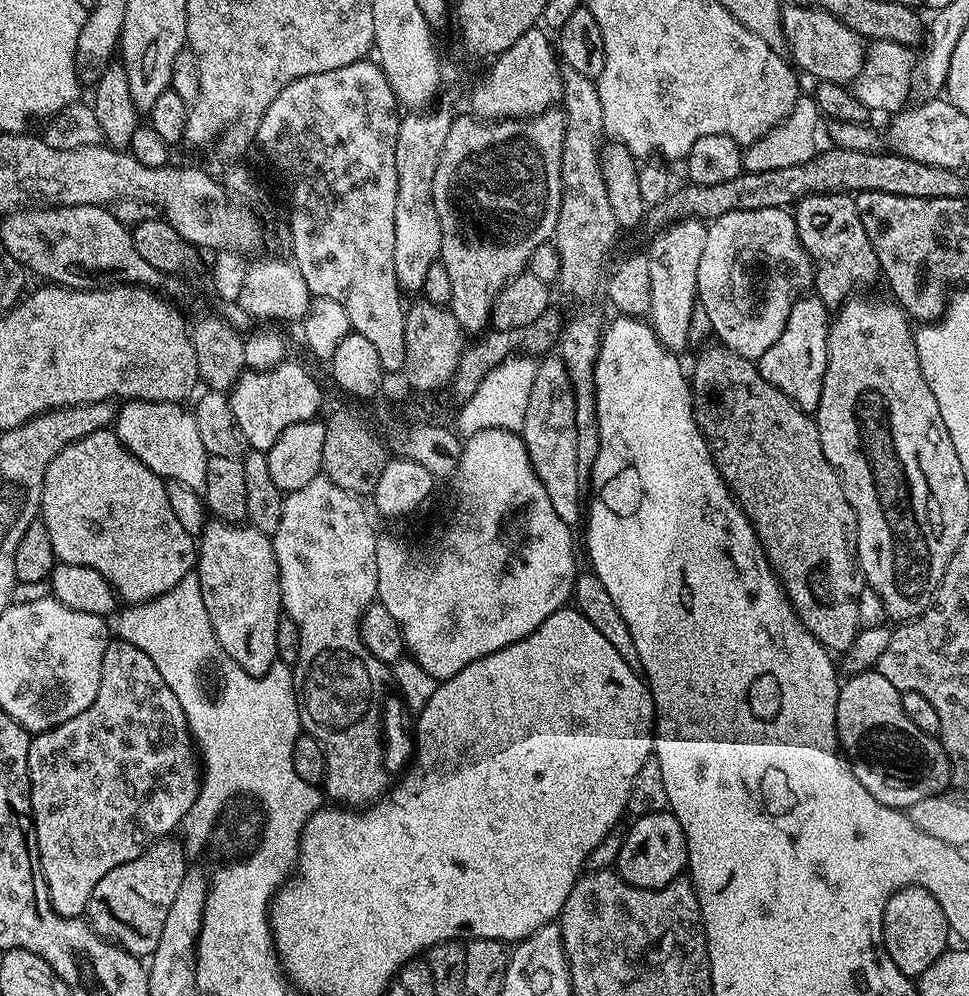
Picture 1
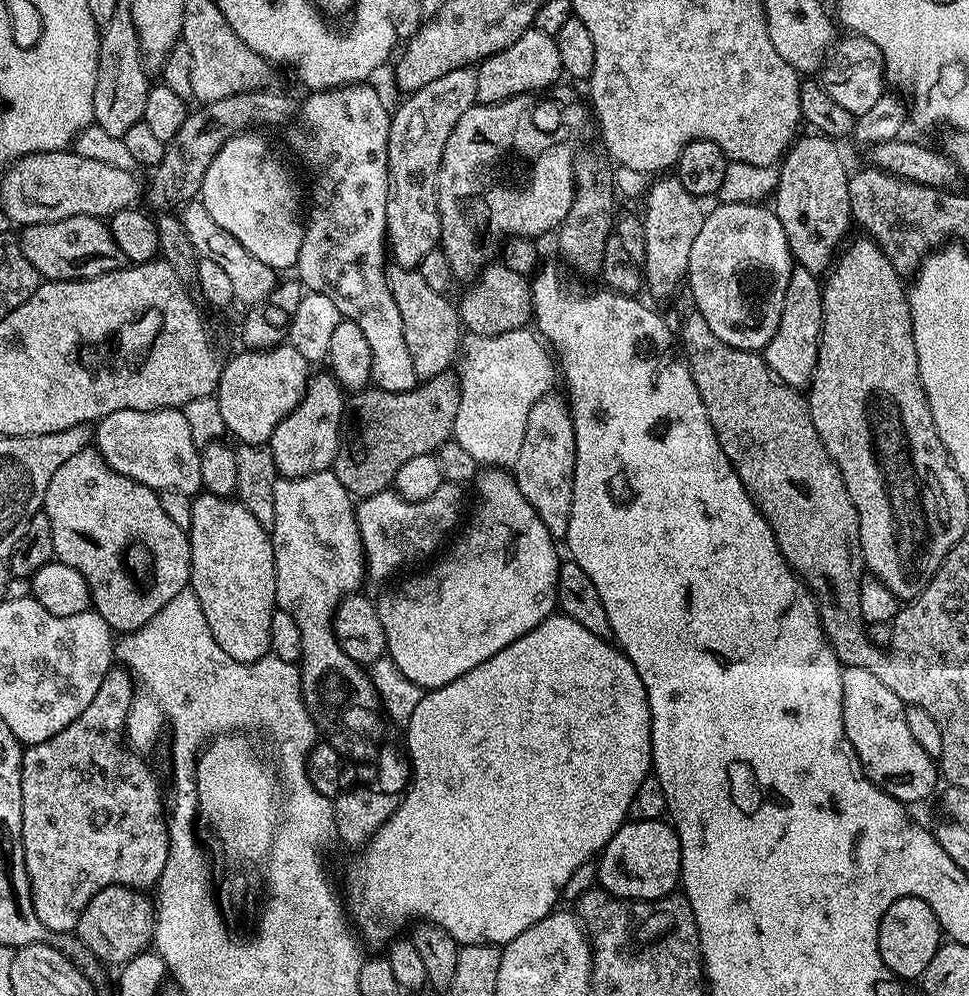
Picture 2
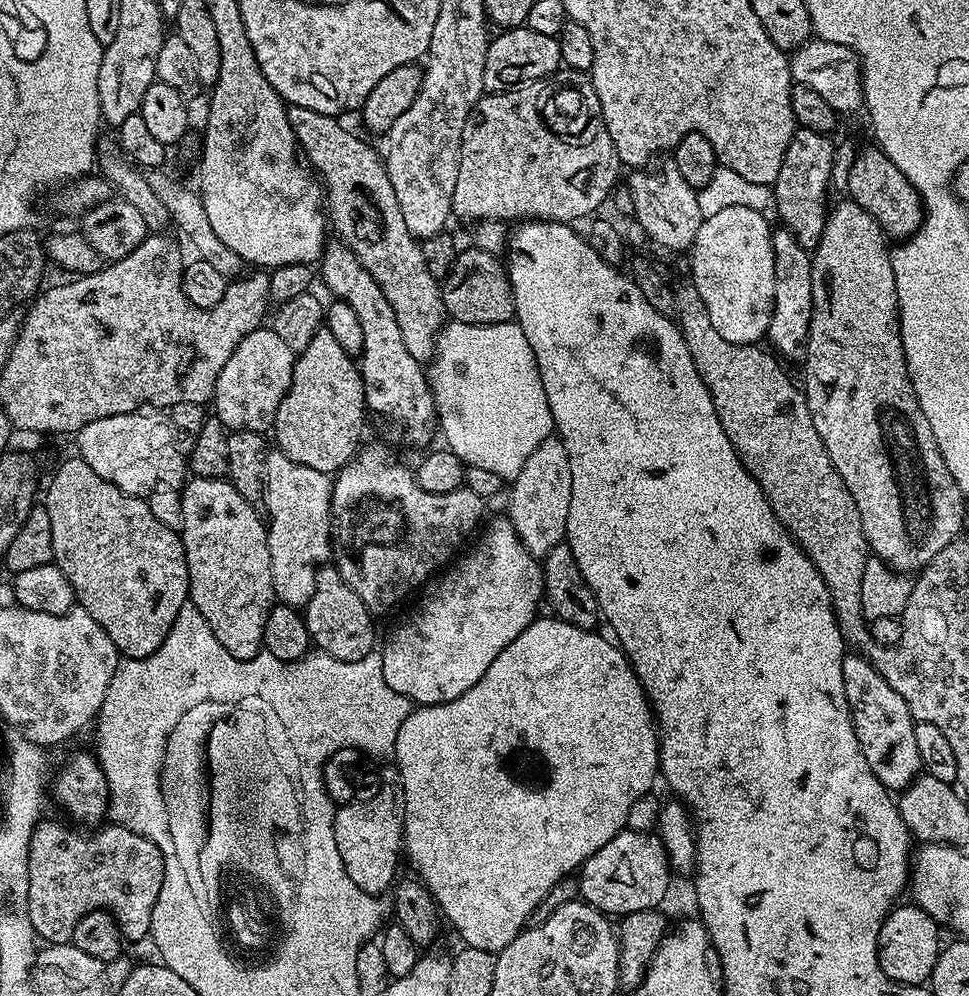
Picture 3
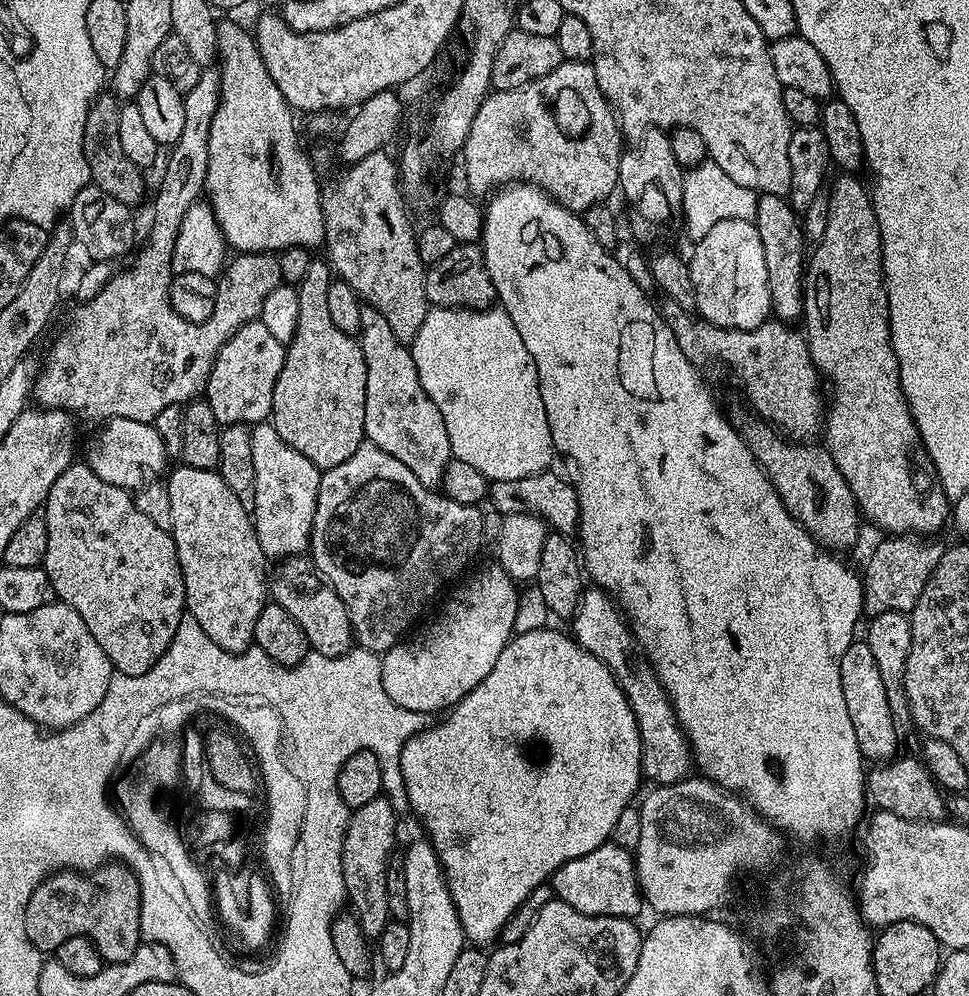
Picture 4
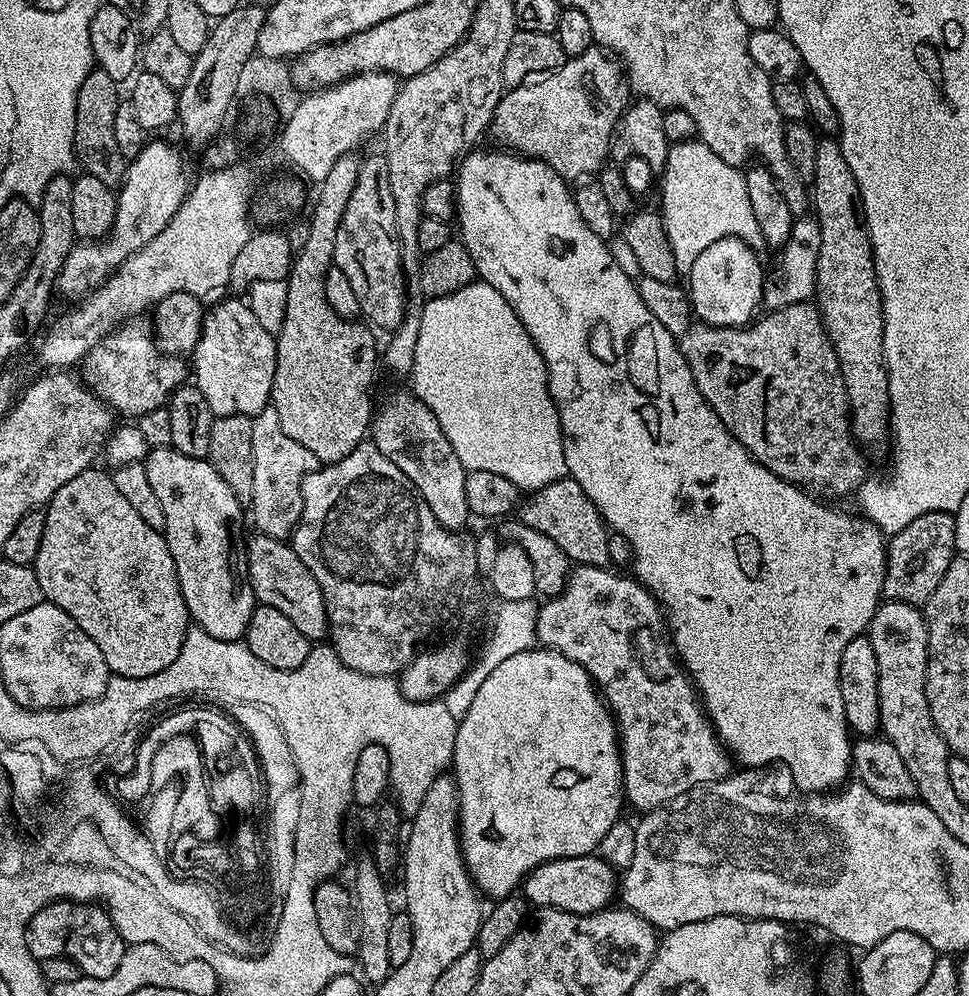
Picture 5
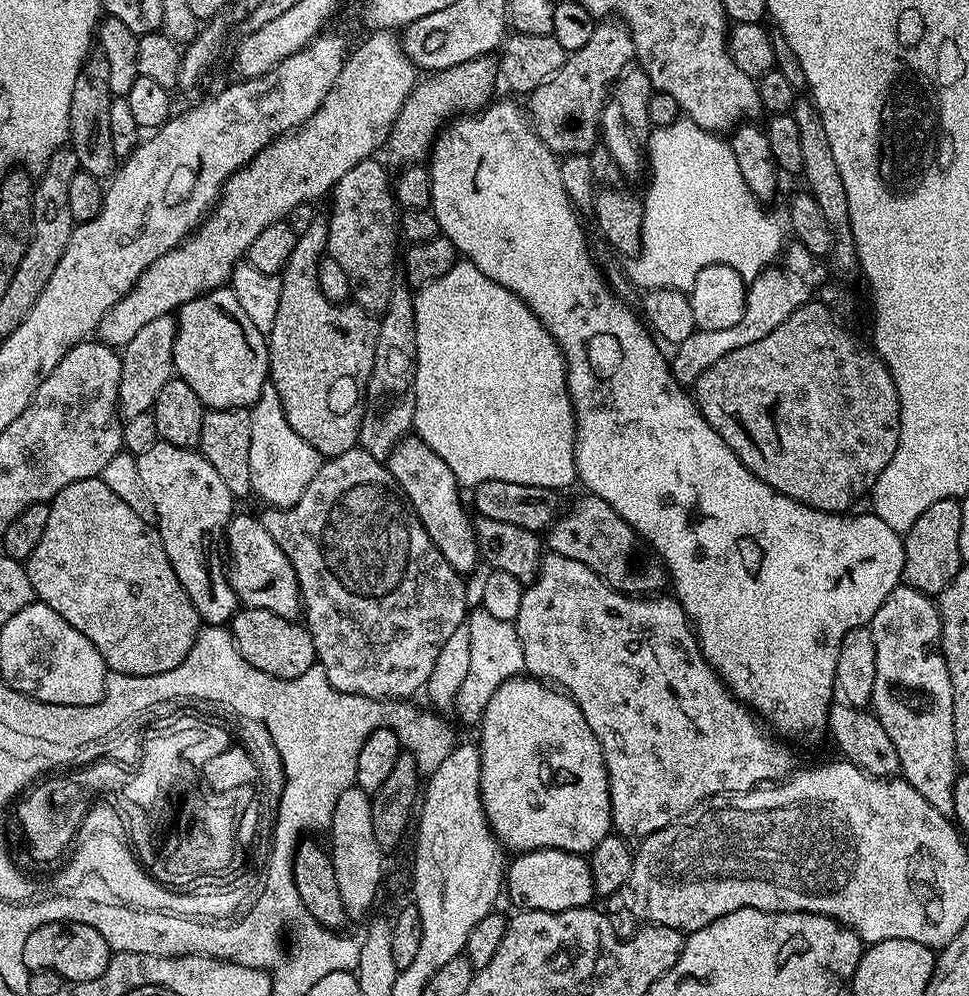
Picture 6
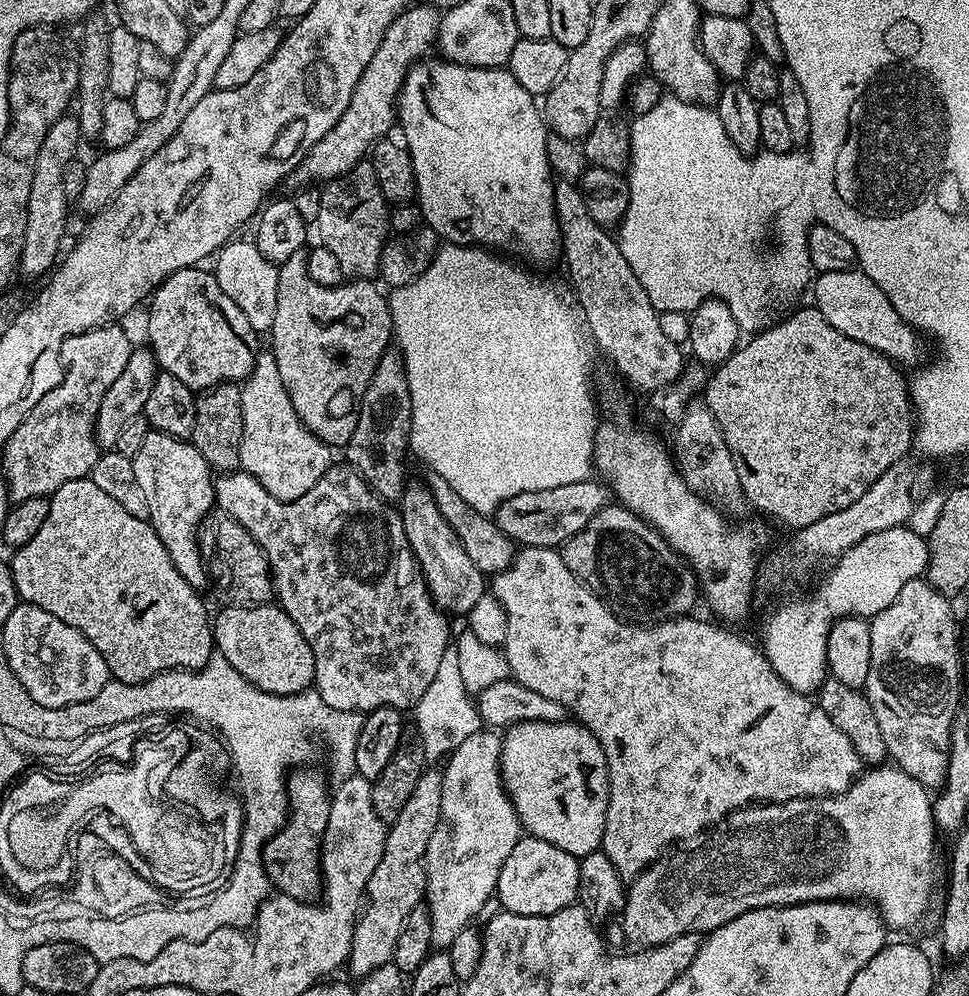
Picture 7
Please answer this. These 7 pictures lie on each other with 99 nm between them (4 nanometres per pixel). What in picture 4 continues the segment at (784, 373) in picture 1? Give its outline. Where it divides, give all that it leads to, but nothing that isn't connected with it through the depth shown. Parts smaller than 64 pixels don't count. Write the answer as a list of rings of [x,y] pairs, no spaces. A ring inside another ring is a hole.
[[[760,194],[756,197],[758,239],[766,257],[766,278],[770,286],[772,316],[785,322],[796,322],[804,314],[804,273],[806,271],[806,239],[797,209],[783,196]]]

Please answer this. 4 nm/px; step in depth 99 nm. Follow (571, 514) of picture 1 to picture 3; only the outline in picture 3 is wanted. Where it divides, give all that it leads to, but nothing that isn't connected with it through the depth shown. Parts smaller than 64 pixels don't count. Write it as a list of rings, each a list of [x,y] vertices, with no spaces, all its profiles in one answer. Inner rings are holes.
[[[549,438],[526,458],[526,466],[511,481],[512,493],[508,496],[508,509],[506,515],[516,528],[522,546],[537,558],[548,555],[554,546],[565,543],[566,540],[566,514],[570,514],[570,458],[566,454],[566,446],[558,438]]]

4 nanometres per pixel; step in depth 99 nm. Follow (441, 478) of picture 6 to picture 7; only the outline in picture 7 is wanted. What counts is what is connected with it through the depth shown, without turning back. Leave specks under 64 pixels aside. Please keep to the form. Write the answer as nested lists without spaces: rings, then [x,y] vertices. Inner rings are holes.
[[[409,483],[405,487],[404,495],[398,501],[398,511],[404,520],[406,538],[428,583],[429,592],[445,613],[463,617],[474,606],[474,602],[478,602],[478,598],[486,595],[485,573],[480,572],[474,562],[470,562],[470,554],[462,550],[458,534],[454,534],[450,522],[446,522],[442,516],[442,510],[438,510],[438,502],[432,497],[432,492],[423,483]]]

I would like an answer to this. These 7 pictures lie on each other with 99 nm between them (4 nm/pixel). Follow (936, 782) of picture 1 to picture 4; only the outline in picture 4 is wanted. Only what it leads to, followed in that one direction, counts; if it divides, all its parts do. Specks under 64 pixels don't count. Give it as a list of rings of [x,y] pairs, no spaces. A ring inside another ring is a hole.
[[[856,638],[850,646],[846,646],[846,654],[842,654],[842,695],[846,698],[846,710],[850,710],[850,726],[854,726],[854,738],[858,738],[860,753],[868,762],[887,762],[897,755],[896,747],[900,744],[901,733],[892,716],[893,701],[888,700],[890,689],[882,682],[882,674],[878,674],[878,661],[870,651],[867,639]]]

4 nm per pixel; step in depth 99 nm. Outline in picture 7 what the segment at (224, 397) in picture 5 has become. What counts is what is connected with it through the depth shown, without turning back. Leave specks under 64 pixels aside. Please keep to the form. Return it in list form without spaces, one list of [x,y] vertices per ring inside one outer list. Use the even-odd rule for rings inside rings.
[[[193,266],[170,274],[154,289],[148,306],[147,343],[156,355],[157,365],[193,393],[203,393],[219,384],[243,382],[252,373],[258,333],[218,286],[215,271]]]

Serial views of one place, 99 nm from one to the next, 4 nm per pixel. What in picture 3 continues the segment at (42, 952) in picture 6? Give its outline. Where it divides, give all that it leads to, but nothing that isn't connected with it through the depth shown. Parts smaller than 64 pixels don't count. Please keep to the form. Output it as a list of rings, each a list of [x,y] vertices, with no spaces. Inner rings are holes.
[[[45,819],[32,829],[30,846],[28,847],[28,895],[26,911],[28,921],[37,937],[48,944],[69,943],[74,934],[74,926],[86,914],[106,911],[116,920],[120,927],[120,935],[125,941],[140,940],[152,931],[152,911],[160,895],[156,889],[165,891],[165,876],[160,873],[160,859],[156,855],[158,849],[152,848],[144,840],[119,829],[109,829],[108,832],[95,835],[92,832],[83,834],[67,828],[64,824],[55,824]]]

